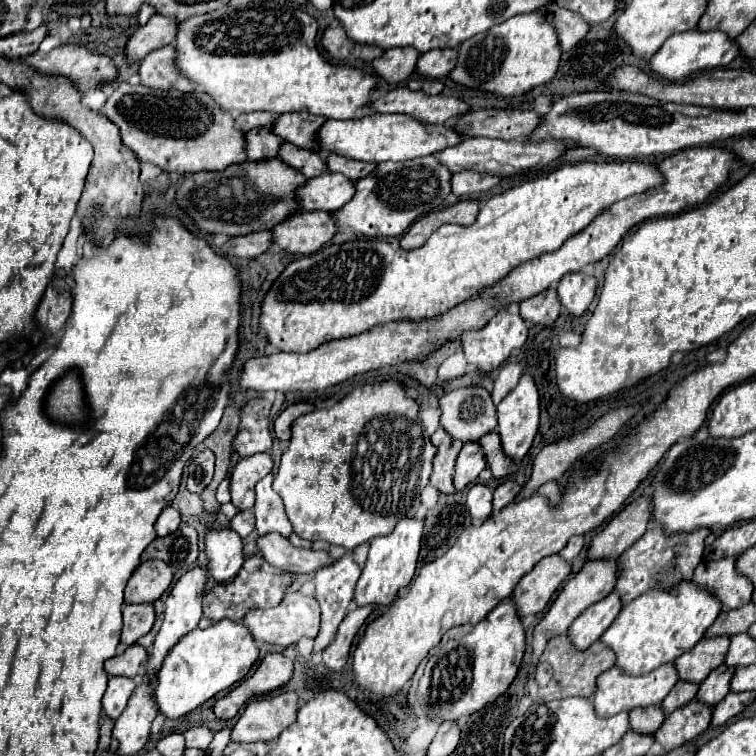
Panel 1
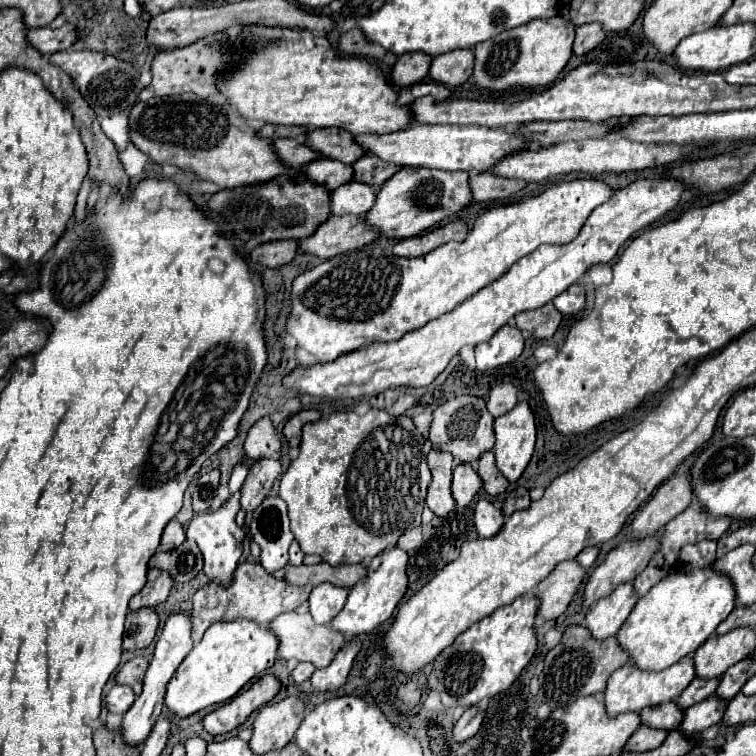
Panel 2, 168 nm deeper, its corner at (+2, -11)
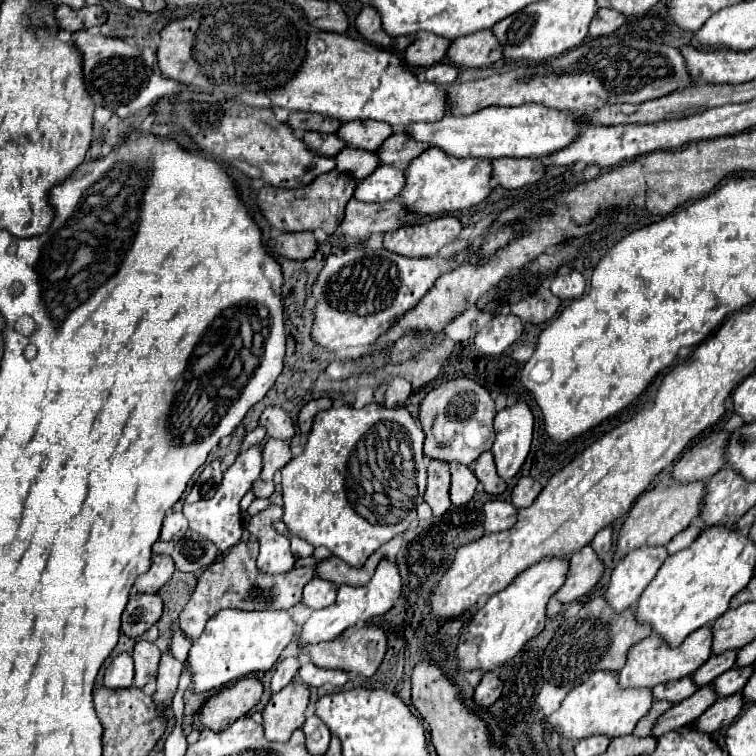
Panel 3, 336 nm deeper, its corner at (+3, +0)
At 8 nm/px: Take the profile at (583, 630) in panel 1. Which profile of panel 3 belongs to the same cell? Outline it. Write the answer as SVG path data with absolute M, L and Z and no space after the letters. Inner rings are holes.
M644 547L620 559L612 571L610 585L604 595L606 603L616 613L632 607L642 595L642 591L648 587L648 583L656 577L666 557L666 547Z

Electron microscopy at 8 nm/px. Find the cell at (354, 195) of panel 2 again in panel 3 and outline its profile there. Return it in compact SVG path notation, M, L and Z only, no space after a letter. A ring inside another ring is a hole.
M380 165L364 181L356 183L354 199L358 201L390 201L404 187L404 171L394 165Z

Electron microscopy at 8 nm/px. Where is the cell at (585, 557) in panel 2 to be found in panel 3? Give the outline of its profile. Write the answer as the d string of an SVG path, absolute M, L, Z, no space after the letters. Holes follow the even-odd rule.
M606 527L606 529L598 531L596 537L592 539L590 547L596 551L598 557L602 557L602 555L612 547L612 527Z

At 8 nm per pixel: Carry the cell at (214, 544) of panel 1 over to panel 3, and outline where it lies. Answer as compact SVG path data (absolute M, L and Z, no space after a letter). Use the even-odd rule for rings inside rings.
M256 445L256 447L240 453L236 457L234 465L224 471L224 481L212 499L201 499L198 503L184 505L184 517L188 519L190 529L200 535L206 535L218 547L220 553L226 553L242 537L242 519L240 519L238 503L250 491L252 483L260 477L260 471L262 471L262 447Z

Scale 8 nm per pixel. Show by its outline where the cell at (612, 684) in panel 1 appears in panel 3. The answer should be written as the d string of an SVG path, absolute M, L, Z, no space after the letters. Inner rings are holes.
M710 627L698 629L696 633L692 633L692 637L688 637L688 641L684 641L684 645L680 645L680 649L664 649L664 641L660 641L660 637L646 637L640 643L632 645L626 657L626 663L618 675L618 683L622 689L652 689L660 683L668 683L668 681L676 681L682 677L692 675L710 655Z

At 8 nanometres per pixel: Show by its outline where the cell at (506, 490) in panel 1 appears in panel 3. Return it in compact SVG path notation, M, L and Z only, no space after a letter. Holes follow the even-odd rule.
M520 477L520 481L516 483L516 487L512 489L512 505L516 509L520 507L528 507L532 505L532 501L538 497L538 493L542 491L542 485L538 481L534 481L532 477Z

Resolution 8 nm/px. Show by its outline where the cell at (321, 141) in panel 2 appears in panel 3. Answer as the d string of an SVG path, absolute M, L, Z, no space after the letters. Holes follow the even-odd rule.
M348 121L342 123L336 135L348 143L350 147L364 149L364 151L376 151L382 141L392 133L390 125L384 125L380 121Z

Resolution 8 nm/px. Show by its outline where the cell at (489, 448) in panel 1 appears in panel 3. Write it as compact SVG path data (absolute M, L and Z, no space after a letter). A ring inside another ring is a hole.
M490 451L482 453L476 461L474 461L474 475L478 477L478 481L484 485L486 493L492 495L500 495L506 491L506 483L504 479L498 477L496 473L496 465L494 465L494 457Z

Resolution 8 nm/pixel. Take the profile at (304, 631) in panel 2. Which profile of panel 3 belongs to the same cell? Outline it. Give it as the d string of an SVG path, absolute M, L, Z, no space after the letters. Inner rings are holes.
M354 625L340 633L334 641L322 641L318 645L300 645L300 653L308 655L310 661L318 667L324 669L344 669L344 671L354 671L364 677L372 677L374 671L378 669L384 653L386 653L386 633L382 627L376 625ZM370 639L370 645L368 645Z

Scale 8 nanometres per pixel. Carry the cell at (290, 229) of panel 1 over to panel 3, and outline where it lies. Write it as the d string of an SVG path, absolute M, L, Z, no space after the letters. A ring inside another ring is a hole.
M350 199L342 219L342 237L346 239L366 239L372 233L388 233L400 227L400 217L406 209L398 201L386 203L362 203Z

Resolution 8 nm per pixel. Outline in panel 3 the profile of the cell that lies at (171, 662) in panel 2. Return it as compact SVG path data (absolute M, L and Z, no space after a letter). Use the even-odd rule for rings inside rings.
M172 625L170 629L170 645L168 645L168 651L172 653L172 657L176 657L178 661L186 661L186 655L190 651L190 645L192 645L192 639L180 629L180 625Z

